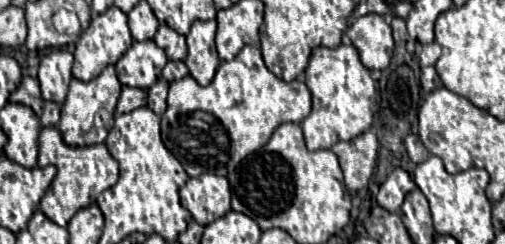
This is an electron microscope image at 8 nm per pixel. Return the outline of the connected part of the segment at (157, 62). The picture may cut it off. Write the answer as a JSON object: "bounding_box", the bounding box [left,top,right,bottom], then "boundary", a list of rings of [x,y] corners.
{"bounding_box":[116,40,168,90],"boundary":[[[152,40],[134,42],[130,50],[126,50],[126,54],[116,62],[116,74],[124,86],[148,90],[158,80],[166,62],[168,58],[164,50]]]}

